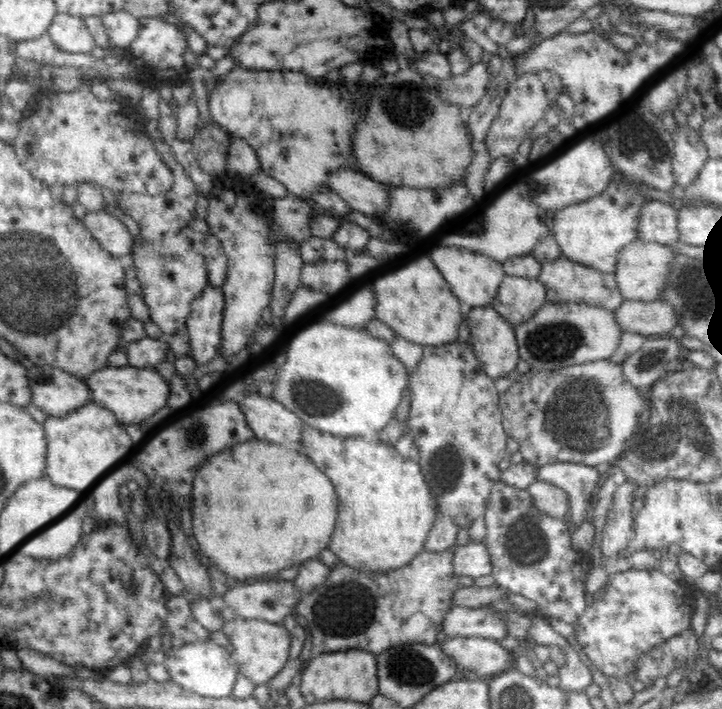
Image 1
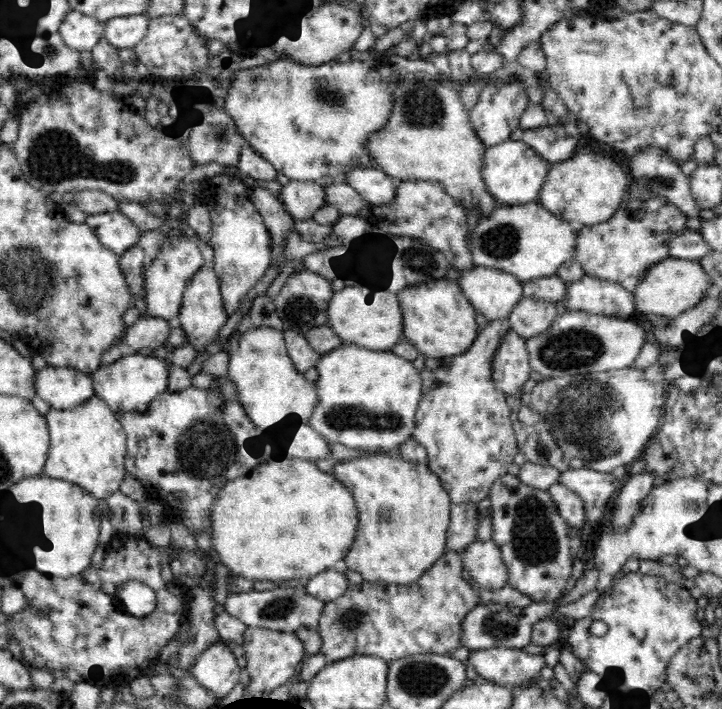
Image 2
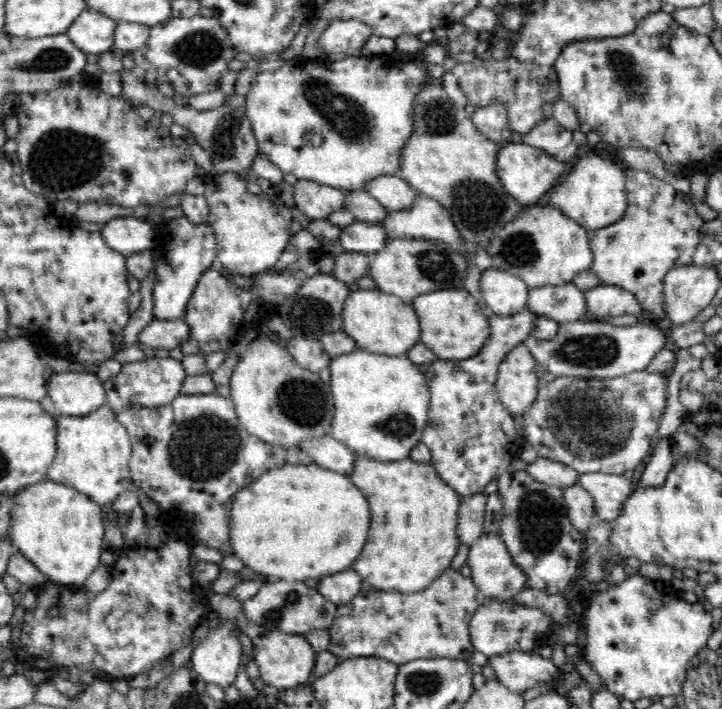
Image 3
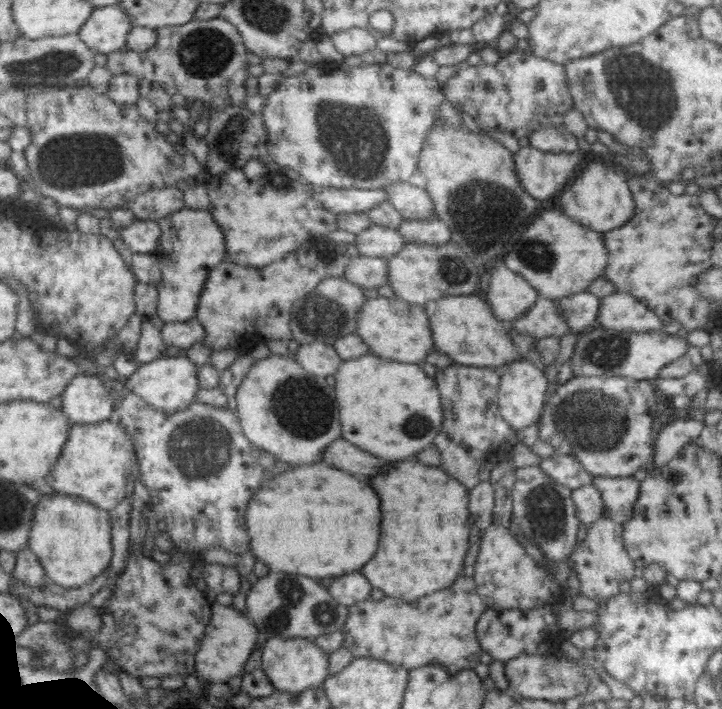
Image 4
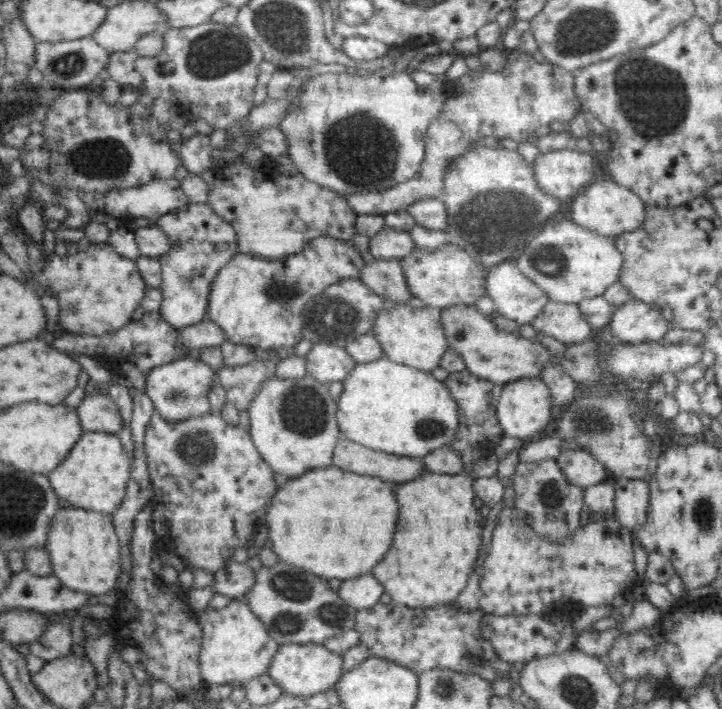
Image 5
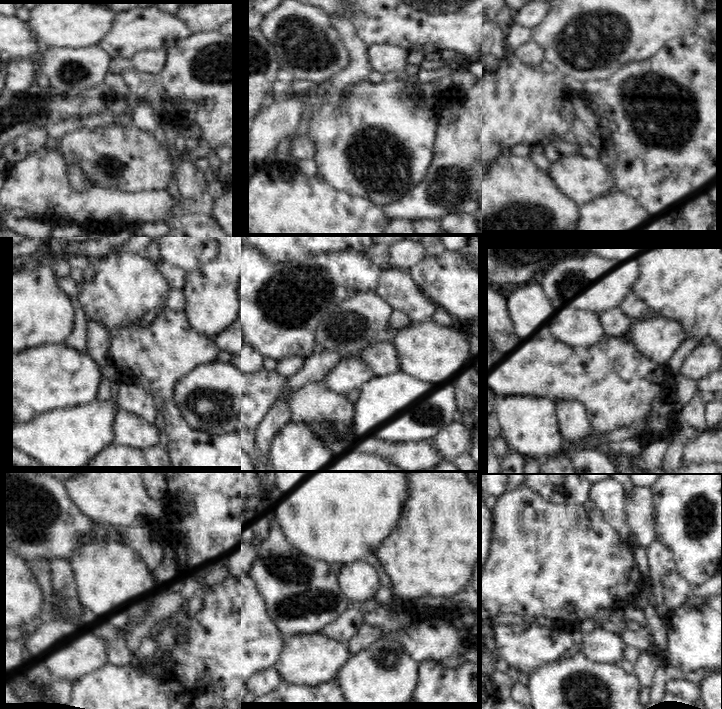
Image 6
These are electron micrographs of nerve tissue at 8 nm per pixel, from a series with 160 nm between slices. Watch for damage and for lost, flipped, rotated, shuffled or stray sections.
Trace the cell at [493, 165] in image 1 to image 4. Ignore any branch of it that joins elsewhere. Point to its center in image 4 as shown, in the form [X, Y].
[542, 175]

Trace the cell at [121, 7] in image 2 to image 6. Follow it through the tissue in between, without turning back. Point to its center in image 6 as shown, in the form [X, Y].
[220, 8]

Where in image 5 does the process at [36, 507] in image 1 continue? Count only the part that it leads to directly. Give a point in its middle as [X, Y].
[85, 553]

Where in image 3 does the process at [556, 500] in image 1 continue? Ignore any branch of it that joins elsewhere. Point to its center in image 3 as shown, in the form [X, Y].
[580, 504]

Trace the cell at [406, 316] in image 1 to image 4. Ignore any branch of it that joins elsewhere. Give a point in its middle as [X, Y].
[465, 328]

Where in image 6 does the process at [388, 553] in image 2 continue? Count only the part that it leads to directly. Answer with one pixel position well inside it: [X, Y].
[446, 523]

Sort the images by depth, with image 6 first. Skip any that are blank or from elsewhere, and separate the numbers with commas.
6, 5, 4, 3, 2, 1

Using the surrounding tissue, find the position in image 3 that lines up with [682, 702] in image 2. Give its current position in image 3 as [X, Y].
[682, 702]

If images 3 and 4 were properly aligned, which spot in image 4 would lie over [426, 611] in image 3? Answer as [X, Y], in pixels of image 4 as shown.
[426, 611]

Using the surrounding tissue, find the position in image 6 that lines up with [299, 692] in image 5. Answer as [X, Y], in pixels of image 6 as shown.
[291, 679]

